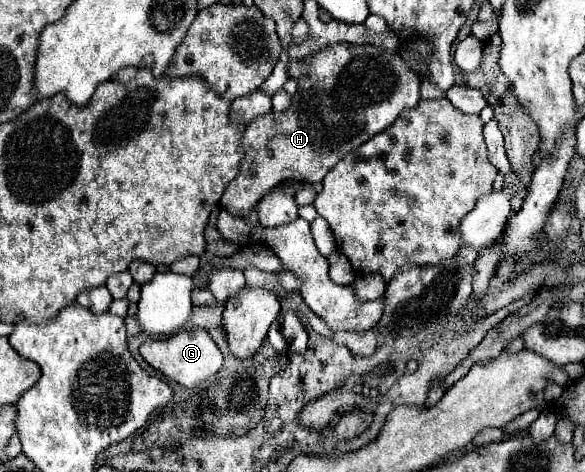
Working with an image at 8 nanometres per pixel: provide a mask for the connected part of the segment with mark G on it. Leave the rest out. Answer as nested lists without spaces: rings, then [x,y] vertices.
[[[189,329],[179,331],[167,339],[151,339],[141,345],[141,357],[157,371],[161,371],[167,379],[177,381],[183,387],[197,387],[207,377],[215,375],[223,365],[223,355],[211,335],[205,329]]]

